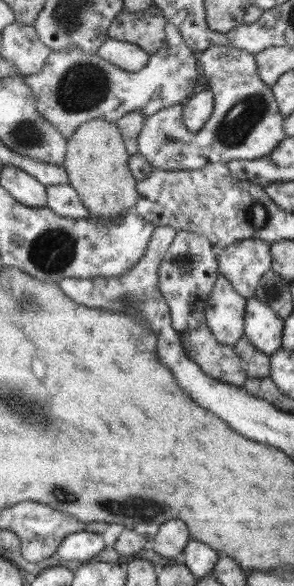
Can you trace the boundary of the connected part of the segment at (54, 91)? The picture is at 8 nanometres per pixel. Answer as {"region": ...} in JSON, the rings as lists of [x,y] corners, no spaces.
{"region":[[[167,22],[164,31],[166,32],[165,44],[156,50],[155,54],[150,55],[149,62],[139,72],[120,70],[98,55],[87,54],[79,50],[77,46],[71,46],[69,50],[52,50],[39,72],[35,75],[21,76],[21,78],[32,91],[39,114],[67,140],[79,126],[97,117],[113,123],[133,111],[139,111],[141,115],[148,117],[158,110],[180,103],[184,104],[186,100],[189,100],[193,96],[193,91],[197,86],[197,76],[199,76],[197,54],[191,50],[190,46],[187,46],[177,27]]]}

